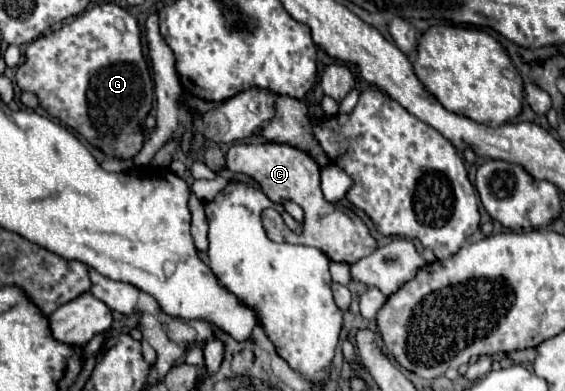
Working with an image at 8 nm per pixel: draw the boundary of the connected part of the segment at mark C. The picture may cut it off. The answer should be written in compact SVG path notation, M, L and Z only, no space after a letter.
M273 142L251 144L251 146L239 144L239 146L229 148L227 168L231 172L241 172L241 174L251 176L261 186L263 194L269 200L273 200L277 204L279 204L279 200L291 200L303 208L305 222L303 222L301 234L289 234L289 228L283 222L265 222L265 230L267 230L269 238L273 238L275 242L315 246L323 254L327 254L333 262L347 262L347 264L357 262L359 258L371 254L377 248L375 238L369 234L367 226L359 218L355 218L355 220L349 218L347 214L343 214L341 210L337 210L331 202L327 202L323 198L321 188L319 188L319 166L315 164L315 160L309 154L305 154L293 146L273 144Z

